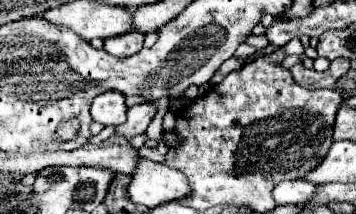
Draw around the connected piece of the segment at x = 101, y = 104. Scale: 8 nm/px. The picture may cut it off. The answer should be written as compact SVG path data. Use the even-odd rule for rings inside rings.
M107 91L93 99L93 105L91 105L93 121L97 121L101 125L117 127L117 125L125 123L125 115L127 115L127 105L125 105L125 97L121 93Z

